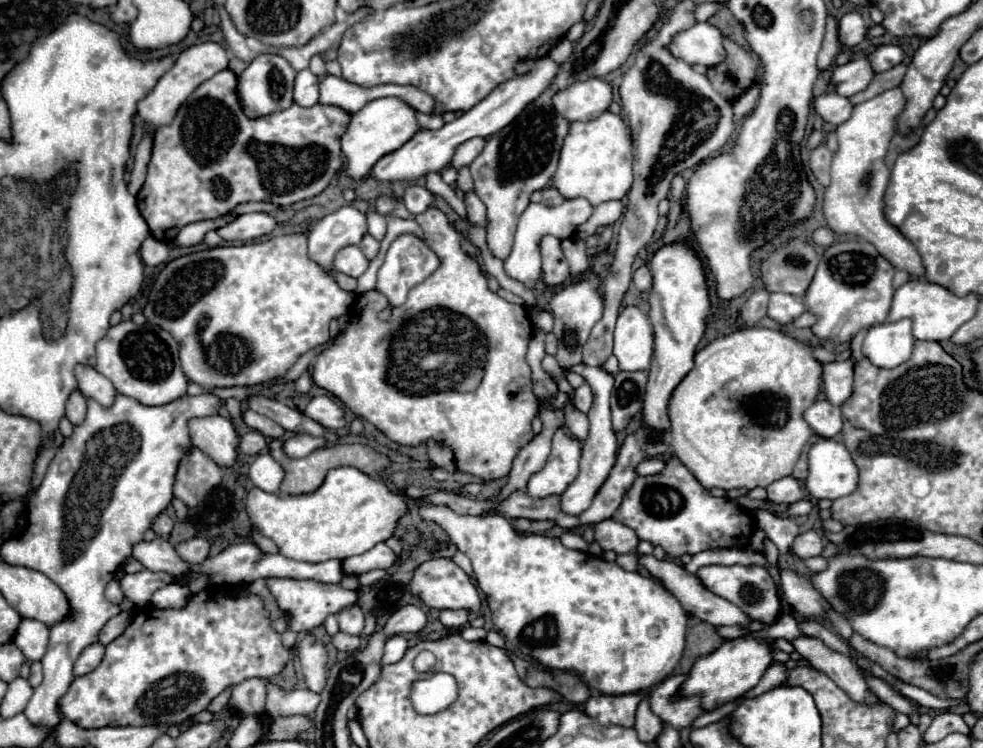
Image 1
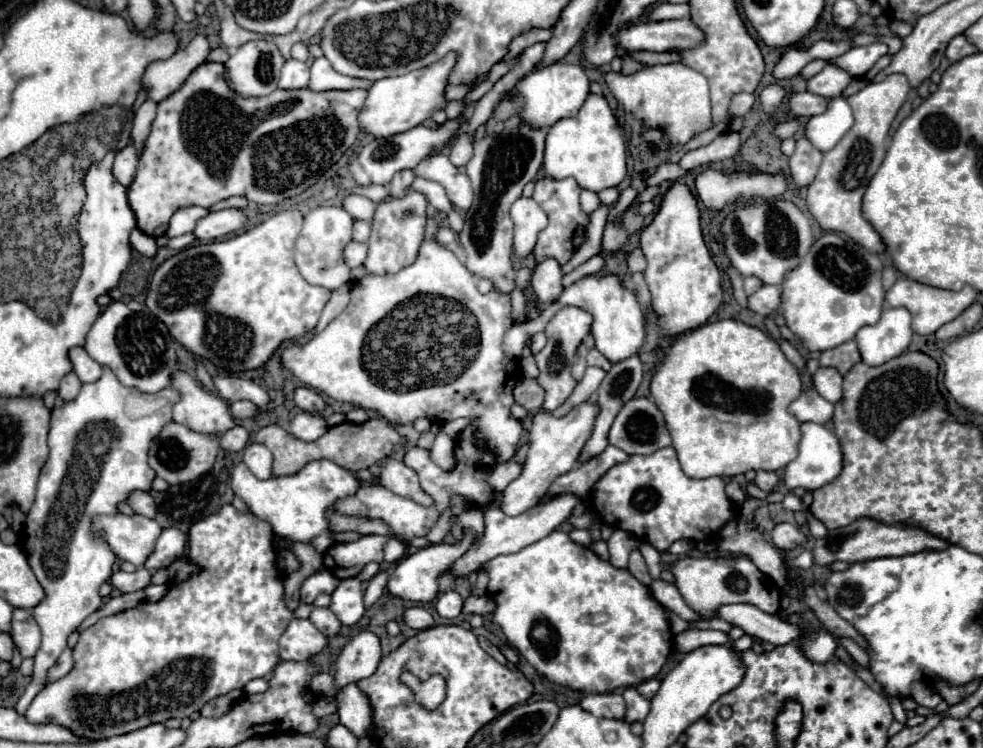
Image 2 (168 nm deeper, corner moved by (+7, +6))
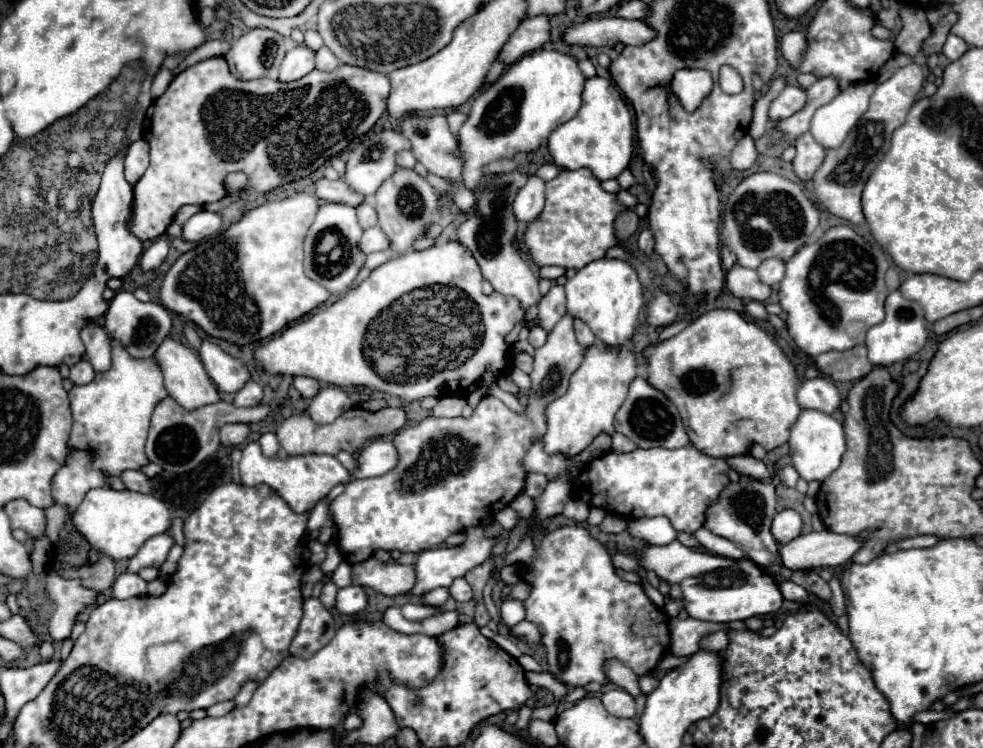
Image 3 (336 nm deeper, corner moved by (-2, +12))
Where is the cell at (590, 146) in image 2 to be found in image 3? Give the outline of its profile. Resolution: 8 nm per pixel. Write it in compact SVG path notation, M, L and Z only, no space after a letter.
M593 76L585 80L583 104L575 118L561 124L549 136L549 152L557 166L567 170L589 168L599 180L617 178L633 156L633 118L615 84L607 78Z

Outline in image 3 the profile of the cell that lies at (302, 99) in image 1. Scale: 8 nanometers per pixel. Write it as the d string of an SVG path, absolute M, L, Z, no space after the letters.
M297 46L285 54L285 60L279 68L279 80L281 82L293 82L303 78L315 68L315 52L307 46Z

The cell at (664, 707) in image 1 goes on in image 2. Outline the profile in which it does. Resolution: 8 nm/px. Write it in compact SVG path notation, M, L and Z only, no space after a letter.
M646 680L646 682L642 682L636 690L646 698L646 700L652 700L654 698L654 694L658 692L658 688L660 688L660 680Z

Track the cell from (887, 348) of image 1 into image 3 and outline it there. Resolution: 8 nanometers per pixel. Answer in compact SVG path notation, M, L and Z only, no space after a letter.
M895 290L885 300L885 320L867 332L867 354L873 366L891 366L895 362L903 362L917 354L927 342L927 326L923 308L915 300L901 298L901 292Z

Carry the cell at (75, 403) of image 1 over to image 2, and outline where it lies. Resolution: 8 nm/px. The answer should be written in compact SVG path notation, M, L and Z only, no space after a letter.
M70 372L70 374L66 374L64 378L62 378L62 382L60 382L60 388L58 388L58 396L64 400L64 402L70 402L72 398L76 398L76 394L80 392L80 380L78 380L78 376L74 374L74 372Z

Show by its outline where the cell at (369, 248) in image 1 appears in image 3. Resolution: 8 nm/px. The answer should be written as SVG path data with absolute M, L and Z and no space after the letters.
M363 202L363 204L357 206L357 218L359 218L361 228L377 226L377 212L375 212L375 208L373 208L371 202Z

